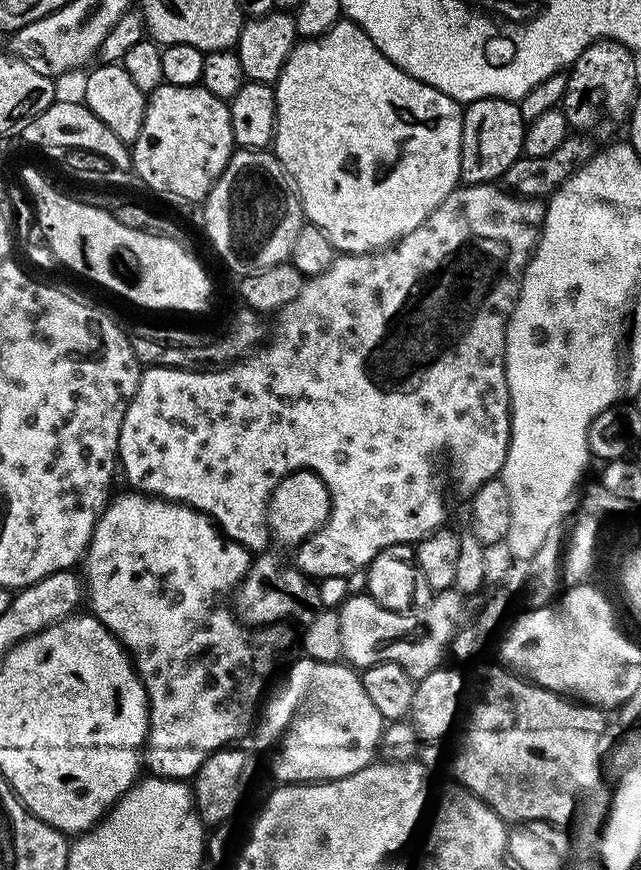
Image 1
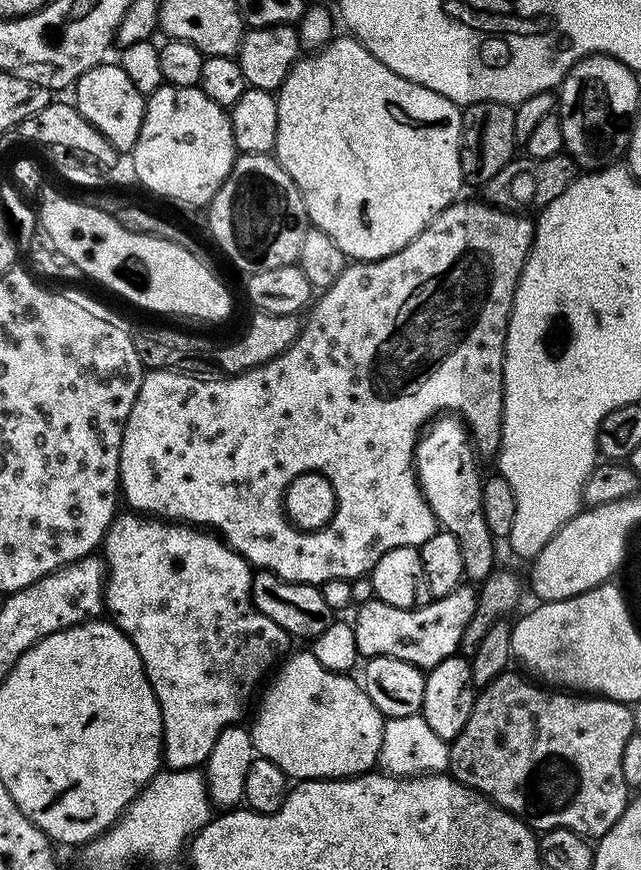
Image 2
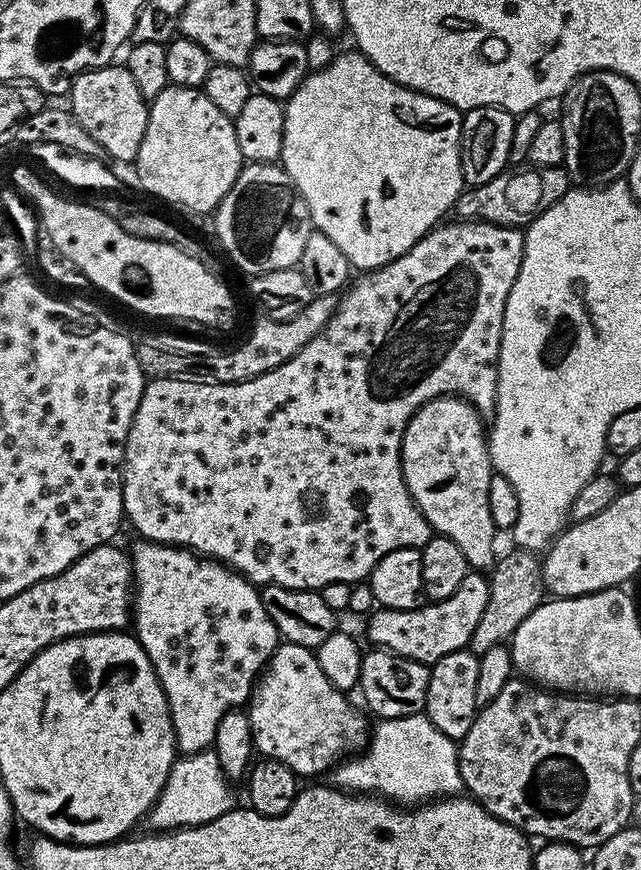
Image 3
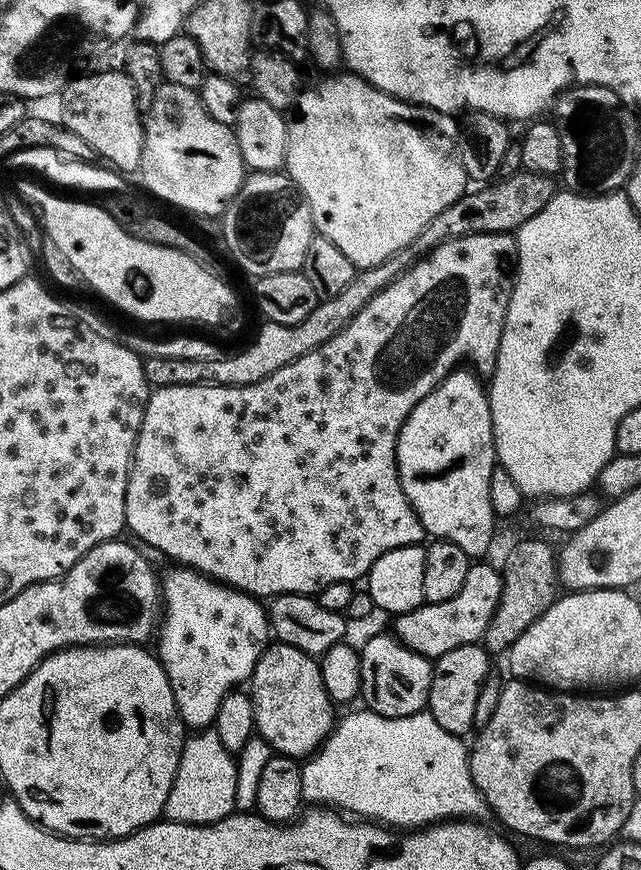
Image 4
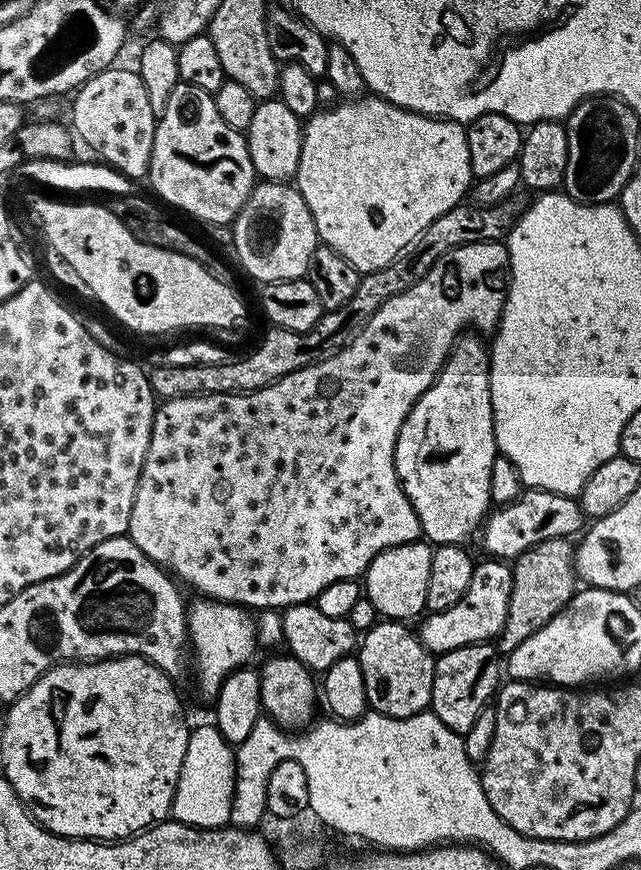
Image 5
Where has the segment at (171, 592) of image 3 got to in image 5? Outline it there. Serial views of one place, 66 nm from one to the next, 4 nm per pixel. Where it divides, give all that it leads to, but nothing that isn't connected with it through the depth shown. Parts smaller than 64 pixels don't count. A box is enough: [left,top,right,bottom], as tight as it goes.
[186,598,256,698]

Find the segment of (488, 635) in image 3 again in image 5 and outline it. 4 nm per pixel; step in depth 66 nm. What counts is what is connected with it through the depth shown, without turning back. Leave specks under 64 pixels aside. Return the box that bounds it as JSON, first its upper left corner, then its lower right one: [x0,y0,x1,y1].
[496,539,575,655]

